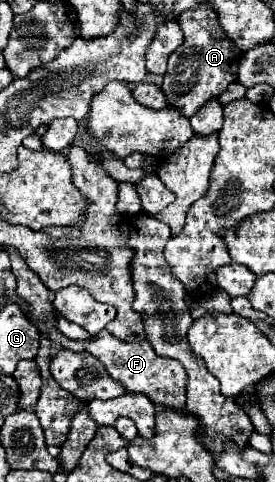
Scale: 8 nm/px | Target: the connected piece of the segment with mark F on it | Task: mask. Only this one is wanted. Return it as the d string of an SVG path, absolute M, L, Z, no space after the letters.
M35 323L41 331L47 331L51 335L51 339L55 343L61 343L63 347L67 349L73 349L73 351L89 351L91 355L99 357L107 371L125 385L125 389L129 393L145 393L153 403L157 405L167 405L167 407L183 407L185 403L185 373L183 373L183 367L175 361L175 359L169 359L169 357L159 357L151 345L147 341L143 343L123 343L119 341L117 337L113 337L109 331L101 331L95 341L83 341L83 343L75 343L75 341L69 341L65 339L57 329L47 329L45 325L39 325Z

